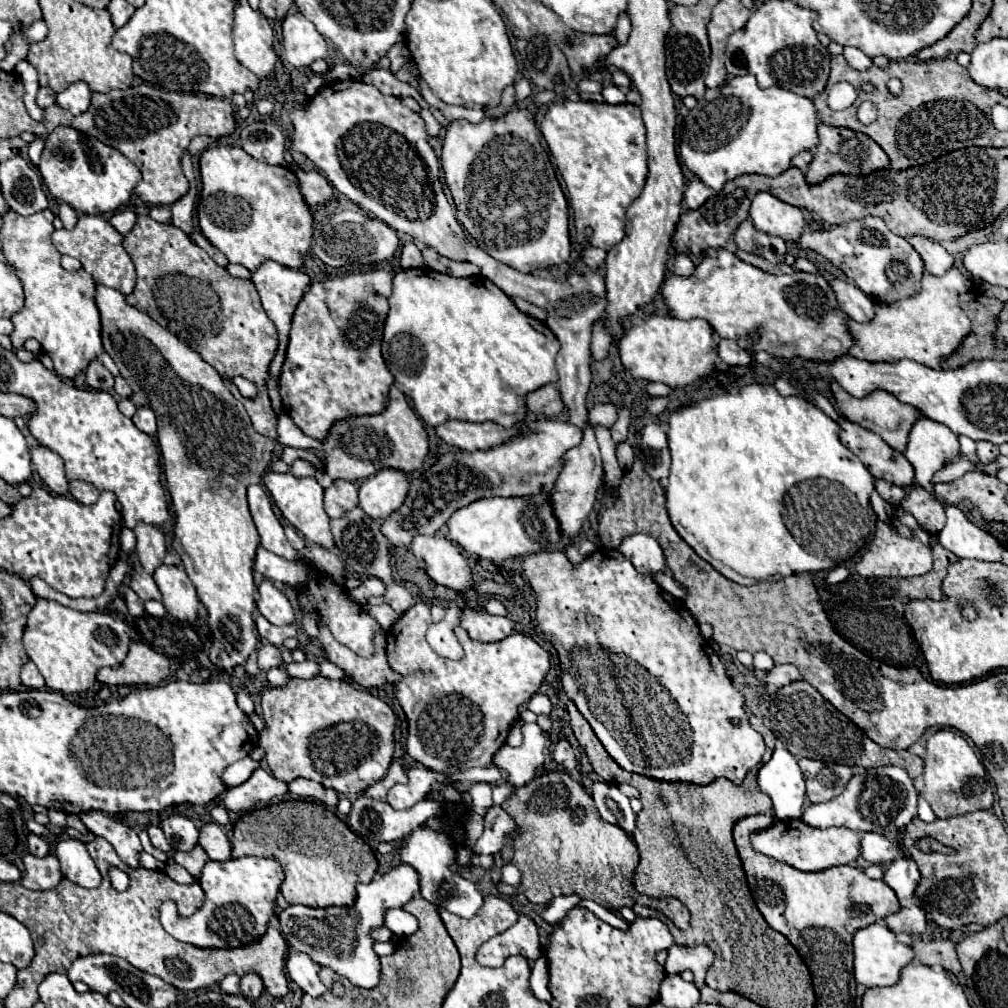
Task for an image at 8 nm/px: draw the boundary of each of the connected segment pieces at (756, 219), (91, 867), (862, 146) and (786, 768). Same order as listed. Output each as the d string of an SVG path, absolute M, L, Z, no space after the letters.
M759 191L751 201L751 221L755 229L781 237L783 241L797 241L807 229L805 211L789 205L767 191Z
M61 839L57 843L59 847L59 863L61 863L61 873L69 881L81 885L81 887L99 887L101 885L101 873L87 853L87 843L81 839Z
M819 123L819 147L815 149L815 157L809 165L809 171L805 173L809 185L819 185L827 177L835 173L847 173L847 175L871 175L879 169L889 167L889 157L885 151L867 135L851 131L851 129L839 129L839 127L827 127Z
M777 747L769 763L759 769L757 783L761 791L773 801L777 819L801 819L805 781L797 759L785 747Z

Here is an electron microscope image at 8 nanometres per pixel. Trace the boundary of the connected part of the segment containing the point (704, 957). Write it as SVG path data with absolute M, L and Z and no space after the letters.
M673 945L665 961L665 971L683 973L685 969L691 969L695 975L695 985L701 989L705 985L705 971L711 963L713 963L713 953L705 945L697 945L697 947Z

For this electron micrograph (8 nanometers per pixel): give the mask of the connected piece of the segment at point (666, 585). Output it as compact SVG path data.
M663 571L663 573L655 573L655 581L659 583L659 587L667 593L671 593L673 597L677 599L685 599L687 597L687 589L683 589L683 585L679 585L669 571Z

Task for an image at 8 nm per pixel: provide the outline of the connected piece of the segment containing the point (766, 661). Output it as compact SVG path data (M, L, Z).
M755 653L753 655L753 667L757 669L757 671L771 671L773 667L775 667L775 661L767 655L767 653Z

